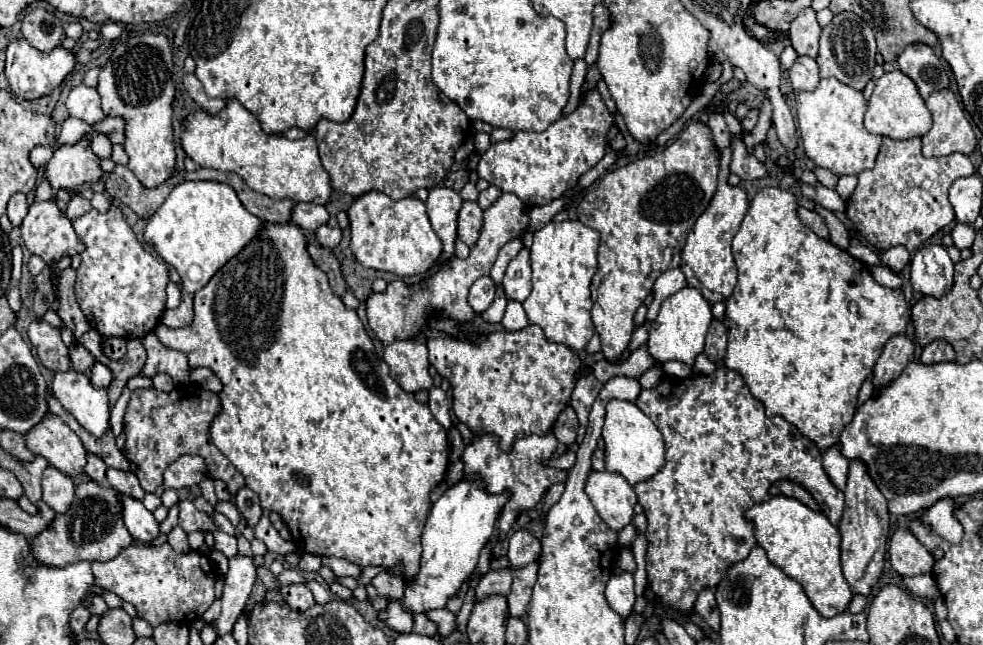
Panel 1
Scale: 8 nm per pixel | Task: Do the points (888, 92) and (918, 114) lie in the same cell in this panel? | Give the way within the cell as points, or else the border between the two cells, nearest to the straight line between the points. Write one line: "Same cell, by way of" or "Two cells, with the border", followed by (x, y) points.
Same cell, by way of (901, 109)

